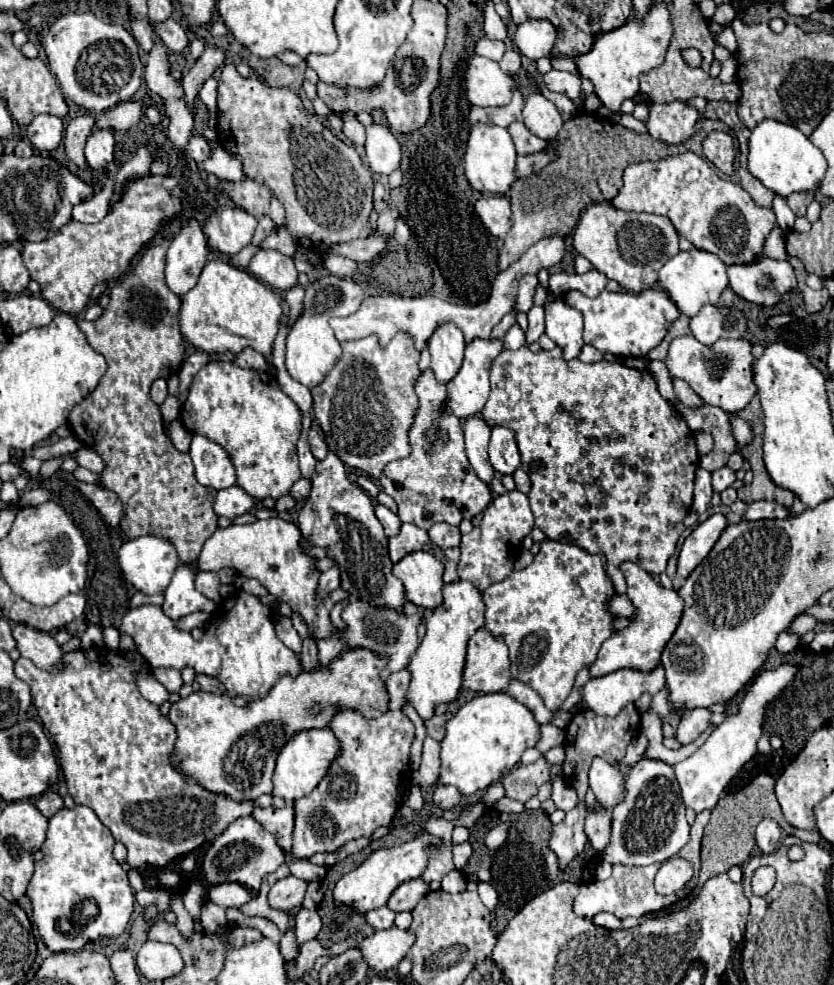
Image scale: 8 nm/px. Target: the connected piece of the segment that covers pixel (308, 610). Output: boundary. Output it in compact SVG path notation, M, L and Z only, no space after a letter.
M281 518L255 520L253 524L245 524L245 526L217 528L213 536L205 542L197 560L199 570L219 572L221 568L233 568L237 570L237 574L245 578L255 578L279 602L289 604L291 610L297 612L307 622L309 628L317 624L319 626L317 638L327 638L331 636L329 612L339 600L347 598L347 592L343 592L343 588L337 588L335 592L331 592L331 596L319 600L317 582L321 572L317 570L315 564L317 558L309 556L305 548L301 548L299 526L293 522L283 522Z

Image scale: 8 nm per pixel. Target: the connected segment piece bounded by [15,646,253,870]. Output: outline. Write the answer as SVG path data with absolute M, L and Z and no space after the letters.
M107 646L67 652L59 672L41 670L31 660L19 658L15 662L15 674L31 688L33 704L37 706L43 728L49 730L57 746L63 780L75 804L89 806L111 830L113 838L125 844L127 864L133 870L143 866L163 868L173 858L195 850L203 842L215 840L233 820L251 816L253 802L233 802L227 796L215 796L213 792L207 792L205 788L187 780L169 764L169 756L173 754L173 744L177 738L175 726L169 722L169 718L161 716L159 706L141 696L137 688L137 674L147 672L157 678L169 693L179 693L183 685L181 672L175 668L151 668L137 648L129 650L129 654L119 652L121 650L111 652Z

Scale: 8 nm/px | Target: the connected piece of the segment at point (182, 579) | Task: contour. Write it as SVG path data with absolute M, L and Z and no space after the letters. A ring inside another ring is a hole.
M181 564L169 588L165 590L165 602L161 606L171 620L179 620L193 612L212 615L217 609L218 605L211 598L205 598L195 590L193 580L195 580L195 564Z

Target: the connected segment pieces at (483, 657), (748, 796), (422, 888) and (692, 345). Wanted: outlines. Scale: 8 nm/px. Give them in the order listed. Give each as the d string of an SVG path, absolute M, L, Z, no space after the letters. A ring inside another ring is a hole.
M477 630L467 648L463 688L473 692L501 692L509 684L509 652L501 636Z
M769 774L757 776L749 786L735 794L727 794L725 798L719 800L719 804L711 810L711 820L705 828L703 834L703 844L701 844L701 870L699 870L699 884L705 880L727 872L731 866L741 866L743 862L749 860L751 850L755 846L753 832L763 818L773 818L773 820L783 820L781 808L775 798L775 780Z
M421 878L403 882L389 898L387 908L391 908L393 912L411 912L415 908L415 904L429 892L429 884L423 882Z
M679 336L669 344L667 358L663 360L669 376L685 380L709 406L717 406L727 414L737 414L743 410L751 398L755 396L757 388L753 382L753 362L755 356L751 352L751 342L745 338L719 338L715 344L705 346L697 342L693 336Z

